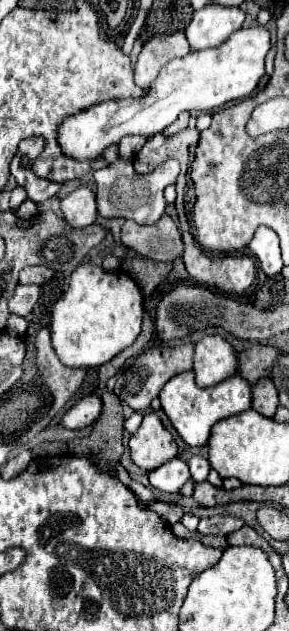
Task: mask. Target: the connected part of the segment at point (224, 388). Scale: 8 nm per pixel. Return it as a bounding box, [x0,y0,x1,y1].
[159,371,251,447]

